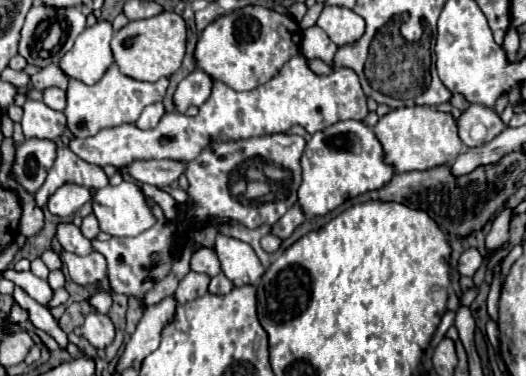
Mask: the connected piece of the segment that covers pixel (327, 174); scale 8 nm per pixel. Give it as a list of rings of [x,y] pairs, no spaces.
[[[358,120],[336,122],[330,128],[316,132],[310,138],[310,142],[306,144],[300,162],[302,162],[302,186],[298,190],[298,202],[304,210],[304,214],[312,214],[312,216],[324,216],[350,198],[356,198],[356,196],[370,192],[370,190],[380,190],[396,174],[394,166],[384,160],[384,150],[382,150],[380,140],[376,138],[374,130],[370,126],[366,126],[364,122],[358,122]]]

